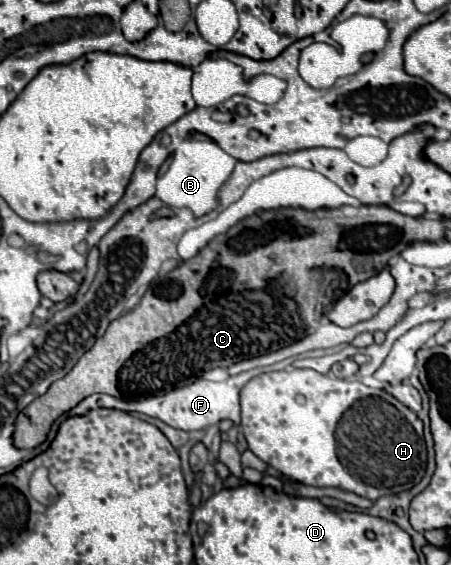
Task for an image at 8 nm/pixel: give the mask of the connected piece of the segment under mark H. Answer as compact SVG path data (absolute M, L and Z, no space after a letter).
M284 370L284 372L266 372L262 376L252 378L244 388L242 388L242 396L240 396L240 404L242 404L242 432L244 438L248 442L248 448L262 458L266 464L270 464L272 468L276 468L278 472L282 472L284 476L300 482L300 484L308 484L308 486L334 486L334 488L342 488L342 490L350 490L362 498L368 500L376 500L380 496L390 496L390 494L400 494L404 490L410 490L412 486L416 486L426 470L426 444L424 444L424 424L422 420L416 416L416 412L412 412L410 408L406 408L402 402L398 402L392 394L388 394L386 390L378 390L378 388L370 388L358 380L340 380L340 378L330 378L324 374L318 374L316 370Z

